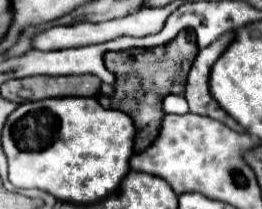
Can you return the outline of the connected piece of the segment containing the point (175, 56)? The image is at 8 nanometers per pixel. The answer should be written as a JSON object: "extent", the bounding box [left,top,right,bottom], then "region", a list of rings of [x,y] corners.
{"extent":[99,29,199,153],"region":[[[191,29],[181,31],[173,41],[169,41],[163,47],[153,47],[153,49],[139,49],[141,55],[135,53],[135,57],[127,55],[127,51],[121,53],[105,53],[105,67],[115,75],[115,91],[111,97],[99,97],[99,101],[105,107],[121,109],[125,111],[135,127],[137,127],[137,137],[135,137],[135,153],[145,151],[159,135],[161,121],[165,117],[165,111],[161,107],[163,99],[169,93],[183,93],[185,83],[187,83],[187,73],[199,53],[197,41]]]}

